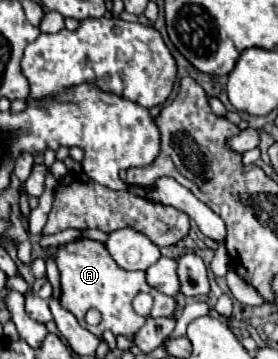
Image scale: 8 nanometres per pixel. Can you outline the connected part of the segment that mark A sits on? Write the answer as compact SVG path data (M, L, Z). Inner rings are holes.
M80 238L74 242L68 242L64 246L58 246L56 250L56 264L60 270L60 304L70 310L80 326L84 326L86 330L90 330L100 342L102 332L108 328L112 330L116 336L126 336L126 338L134 338L134 334L144 326L146 318L138 316L132 308L132 300L138 292L148 292L154 298L154 308L150 312L152 318L174 318L176 316L176 308L178 302L176 298L170 298L158 290L154 290L148 282L146 282L146 272L142 270L124 270L120 268L114 258L110 256L106 244L98 242L98 240L88 240L88 238ZM90 308L96 308L102 314L102 324L98 326L88 326L84 316Z

